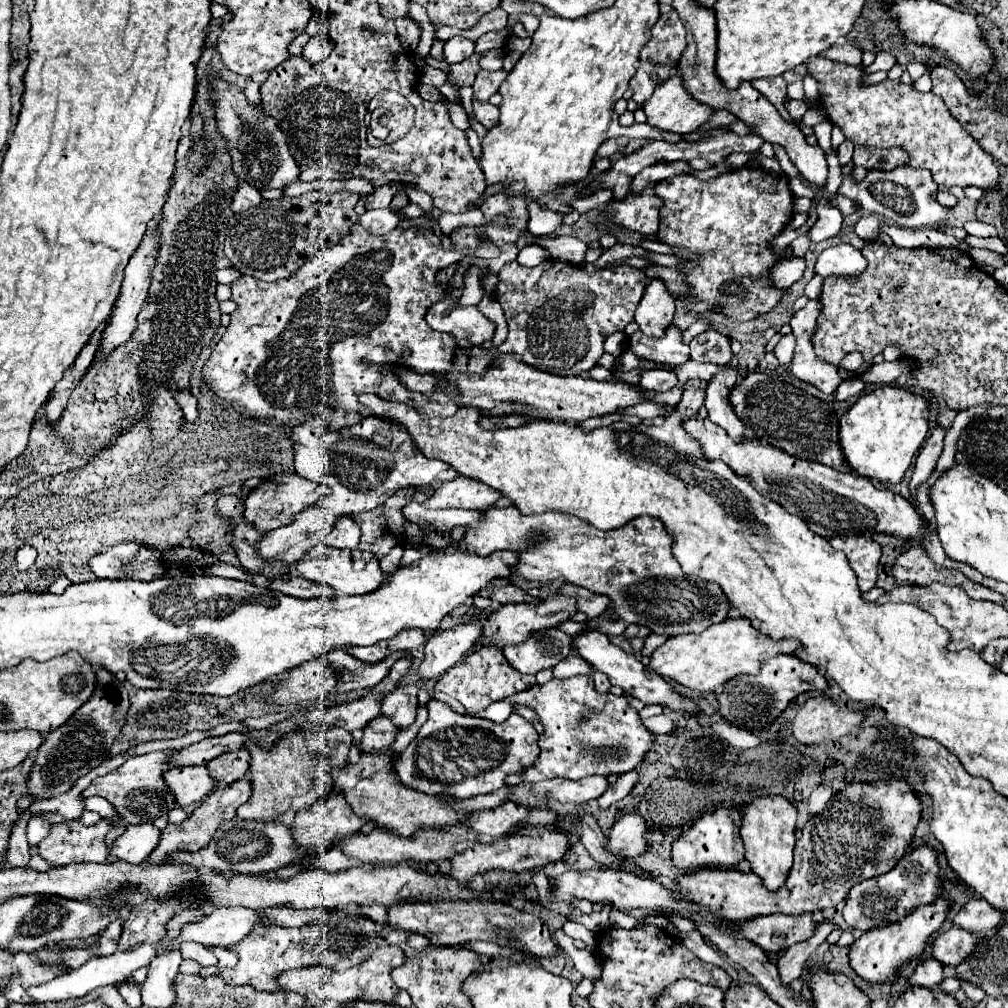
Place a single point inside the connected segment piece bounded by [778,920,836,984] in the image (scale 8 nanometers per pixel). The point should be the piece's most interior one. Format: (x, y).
(791, 963)

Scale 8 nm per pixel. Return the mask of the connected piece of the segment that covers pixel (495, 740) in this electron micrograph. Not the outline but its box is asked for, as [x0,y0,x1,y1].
[398,698,540,798]

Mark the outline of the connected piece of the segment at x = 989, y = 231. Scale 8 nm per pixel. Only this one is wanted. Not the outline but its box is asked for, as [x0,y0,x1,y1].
[964,220,996,238]

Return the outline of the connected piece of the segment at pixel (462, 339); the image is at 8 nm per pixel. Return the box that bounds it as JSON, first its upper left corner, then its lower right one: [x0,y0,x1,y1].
[426,298,496,346]

